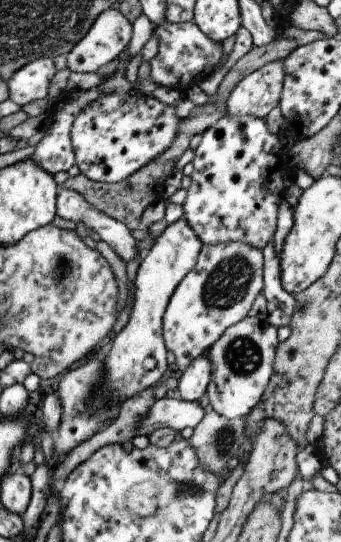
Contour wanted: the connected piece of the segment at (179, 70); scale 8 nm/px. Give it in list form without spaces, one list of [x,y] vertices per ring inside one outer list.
[[[193,21],[178,22],[177,24],[163,23],[155,26],[151,31],[159,41],[158,53],[149,62],[149,76],[147,79],[157,86],[165,86],[184,93],[189,87],[199,85],[207,79],[213,67],[219,63],[222,57],[221,43],[211,41],[211,37],[205,37]]]

